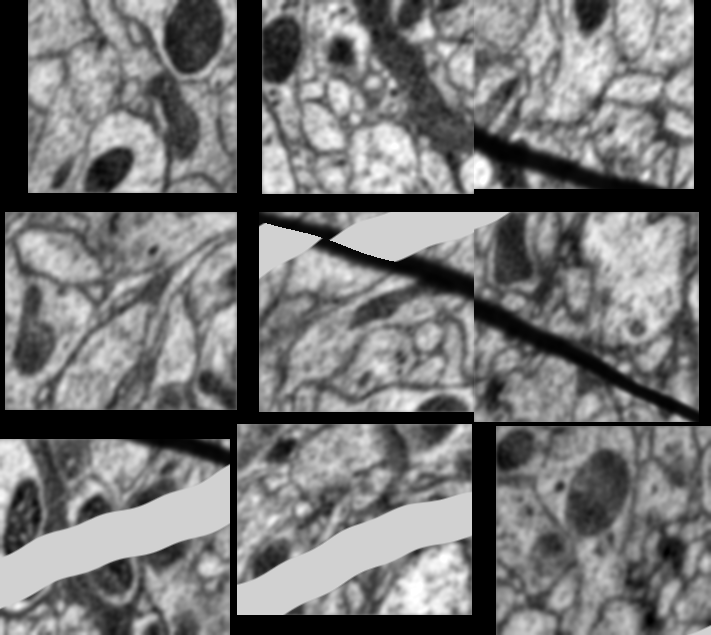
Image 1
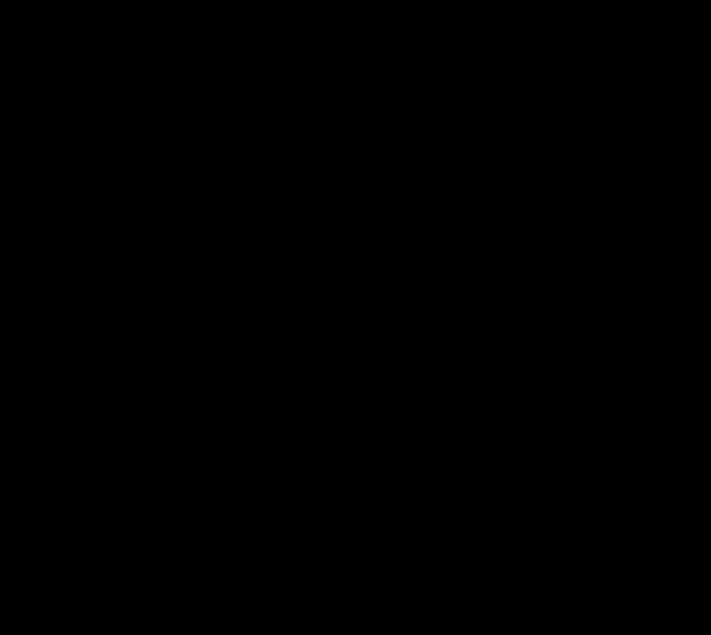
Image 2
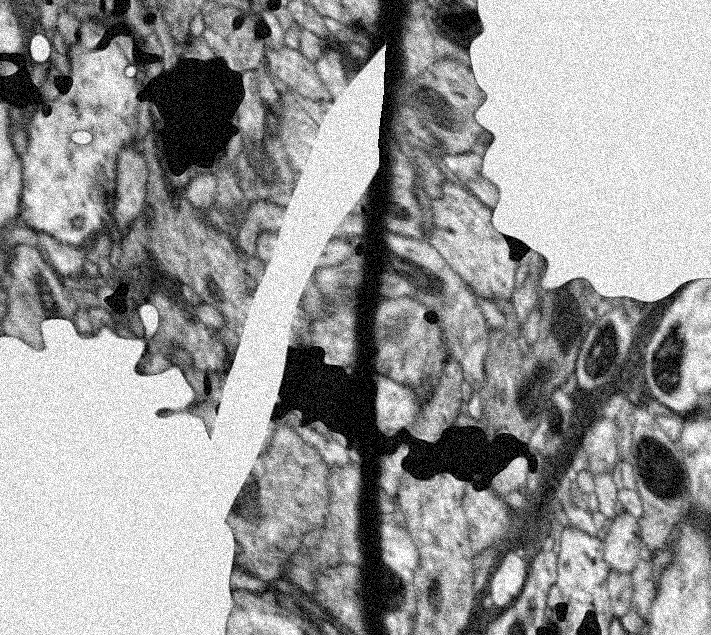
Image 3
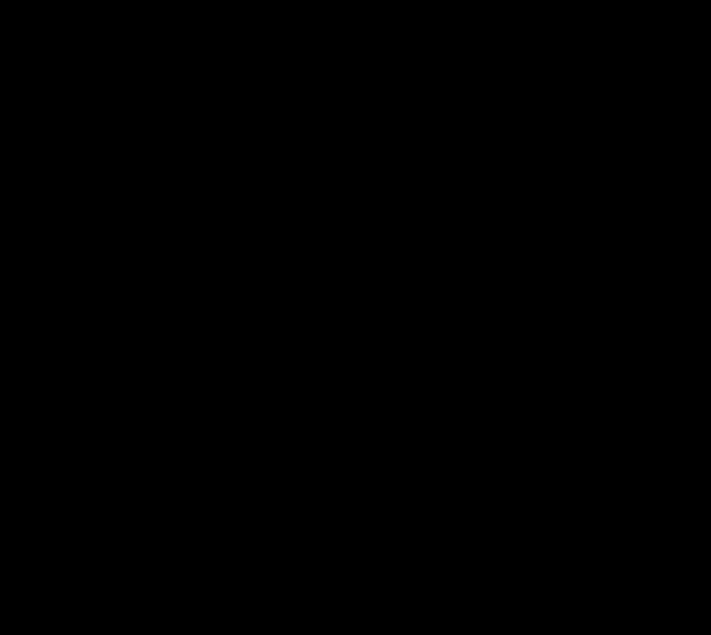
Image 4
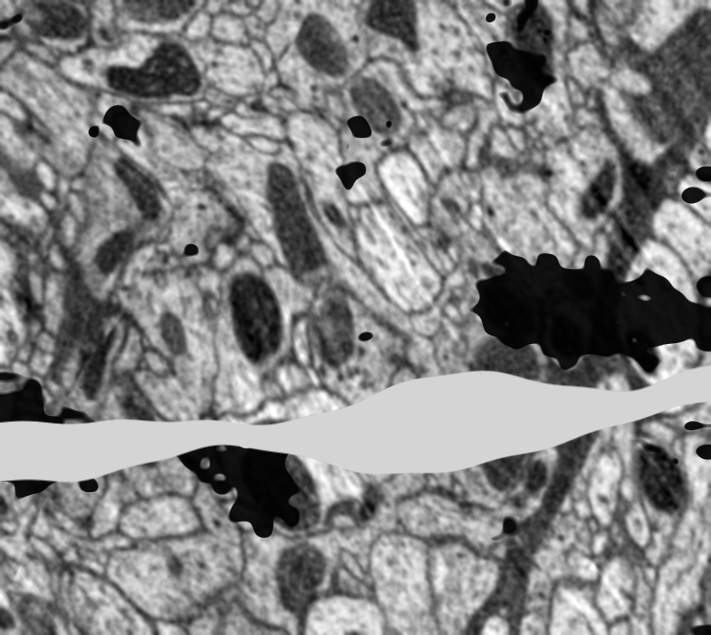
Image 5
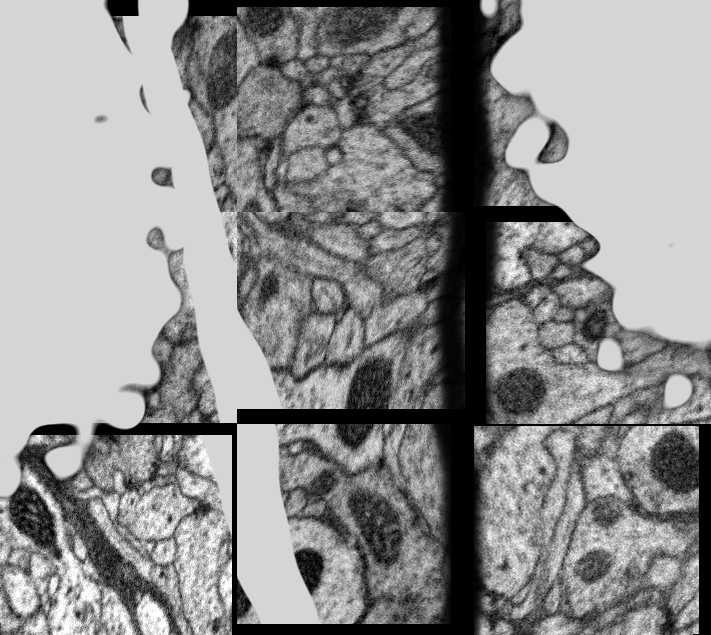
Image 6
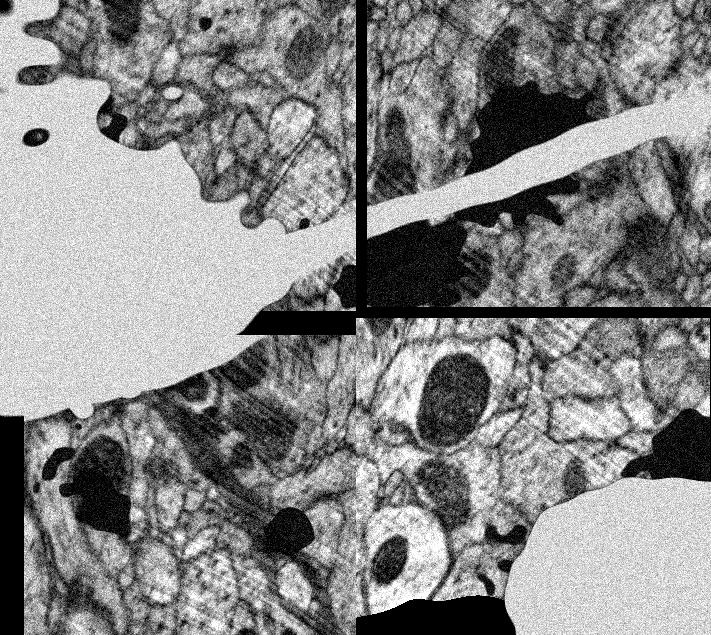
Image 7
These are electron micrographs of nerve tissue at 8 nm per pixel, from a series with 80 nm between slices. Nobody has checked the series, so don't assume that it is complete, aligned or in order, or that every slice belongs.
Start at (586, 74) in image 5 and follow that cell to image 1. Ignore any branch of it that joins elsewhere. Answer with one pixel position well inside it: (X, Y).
(539, 43)

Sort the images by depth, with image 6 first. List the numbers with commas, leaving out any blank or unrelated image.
6, 1, 3, 7, 5

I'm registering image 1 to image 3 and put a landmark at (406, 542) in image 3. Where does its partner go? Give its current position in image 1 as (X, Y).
(110, 123)

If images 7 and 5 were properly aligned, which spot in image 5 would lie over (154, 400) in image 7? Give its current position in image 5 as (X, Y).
(604, 373)

